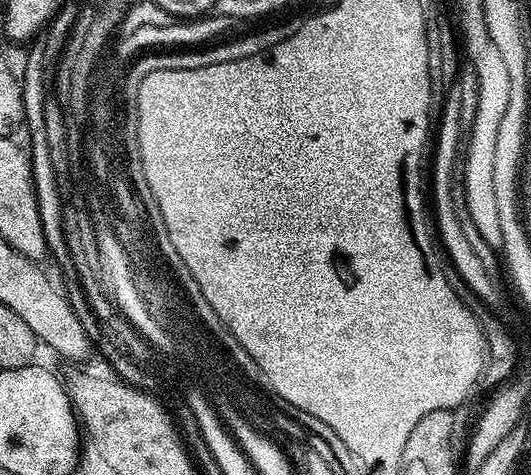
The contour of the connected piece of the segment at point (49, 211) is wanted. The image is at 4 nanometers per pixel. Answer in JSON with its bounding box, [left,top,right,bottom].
[21,38,101,346]

